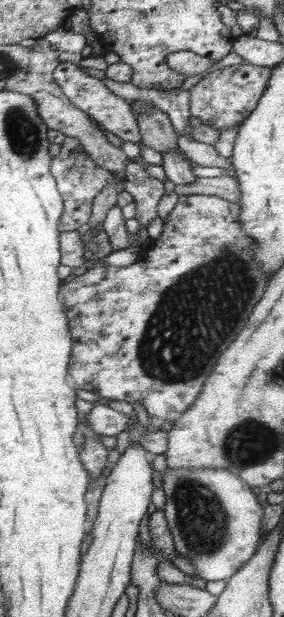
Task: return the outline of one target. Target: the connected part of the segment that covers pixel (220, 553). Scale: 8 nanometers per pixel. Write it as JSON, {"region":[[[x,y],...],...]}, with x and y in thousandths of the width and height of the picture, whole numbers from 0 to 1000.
{"region":[[[595,757],[577,762],[570,786],[585,801],[577,828],[620,880],[620,893],[680,911],[708,938],[722,942],[778,942],[778,938],[799,942],[820,937],[894,903],[933,870],[926,856],[937,831],[905,802],[891,799],[884,786],[806,760],[637,759],[620,762]]]}

